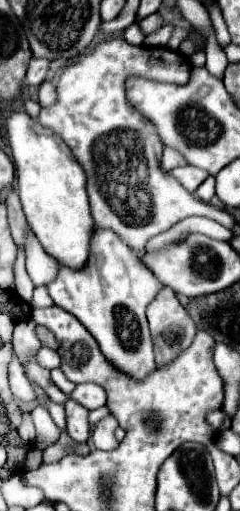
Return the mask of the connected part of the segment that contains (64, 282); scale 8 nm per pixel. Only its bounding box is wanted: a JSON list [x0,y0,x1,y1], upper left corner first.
[46,227,162,379]

